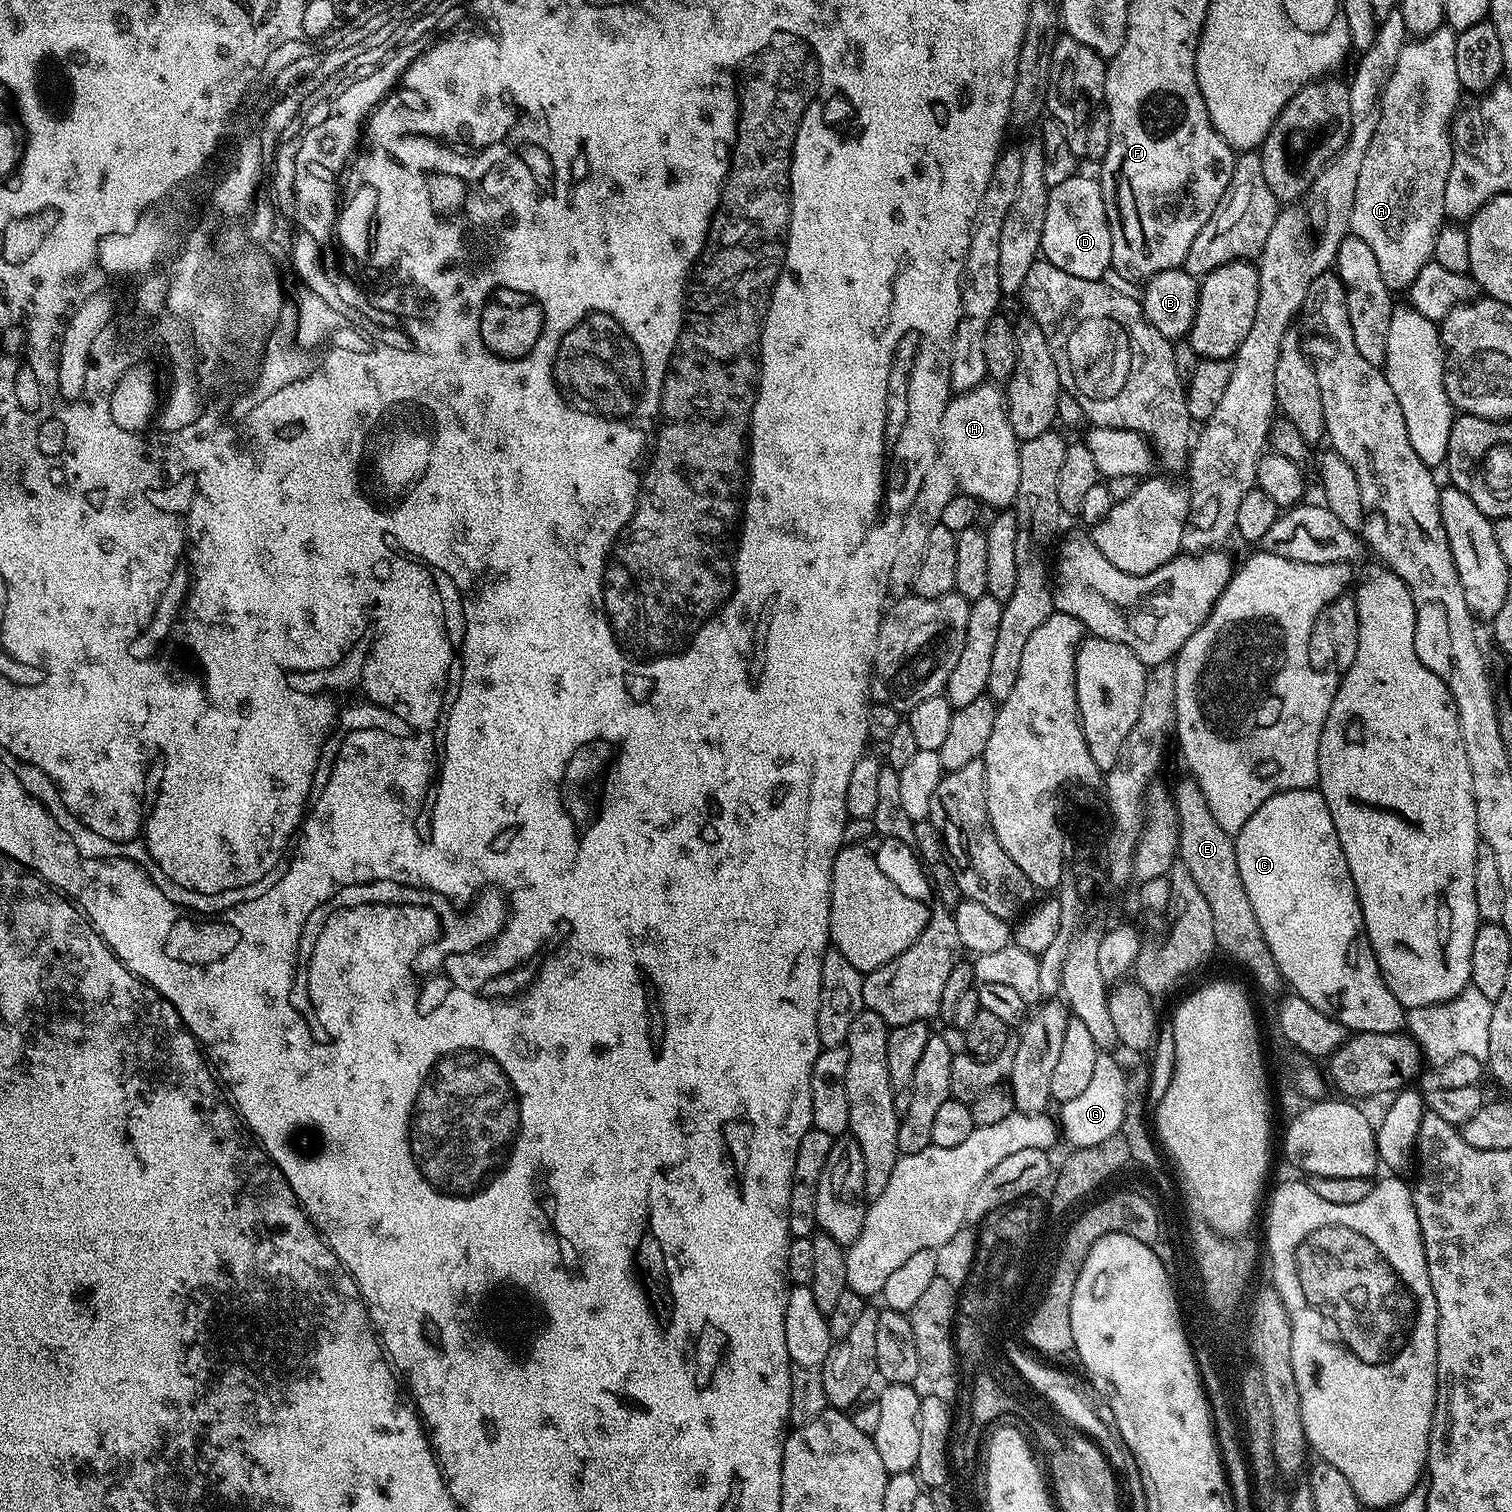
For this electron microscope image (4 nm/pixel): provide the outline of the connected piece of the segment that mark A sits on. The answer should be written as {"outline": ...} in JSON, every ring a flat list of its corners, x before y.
{"outline":[[1441,26,1419,38,1409,39,1402,46,1402,54,1398,54,1398,62,1380,96,1378,126,1374,138,1370,138,1370,146,1366,146,1362,171,1358,173,1350,232,1370,246,1374,258,1378,258,1382,282,1386,282,1388,291,1393,294,1403,293,1418,276,1418,270,1432,260,1434,242,1446,223,1446,178,1452,165,1450,125,1457,115,1456,103,1462,95,1455,62,1456,37,1457,33,1451,28]]}

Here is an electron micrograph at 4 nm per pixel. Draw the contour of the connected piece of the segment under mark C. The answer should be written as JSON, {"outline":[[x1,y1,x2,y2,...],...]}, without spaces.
{"outline":[[1299,788,1298,790,1286,790,1266,798,1254,814,1250,814,1250,822,1242,826,1240,833,1234,837,1236,842,1236,857,1238,858,1238,874,1242,874,1242,886,1246,886,1246,894,1250,898,1250,906,1254,906,1254,914,1258,918,1258,926,1262,926,1262,934,1266,938,1266,946,1270,946,1270,954,1274,954,1274,962,1278,966,1281,977,1289,984,1291,991,1301,996,1314,1010,1322,1010,1330,1018,1334,1018,1346,1030,1357,1032,1386,1032,1399,1033,1406,1024,1406,1009,1403,1004,1394,998,1390,986,1380,973,1378,962,1374,958,1374,952,1368,941,1368,935,1364,929,1364,915,1358,902,1358,894,1354,886,1354,878,1348,869,1346,854,1342,854,1342,842,1338,842,1338,830,1334,830,1334,818,1330,818,1330,810,1322,798,1322,794,1316,788]]}

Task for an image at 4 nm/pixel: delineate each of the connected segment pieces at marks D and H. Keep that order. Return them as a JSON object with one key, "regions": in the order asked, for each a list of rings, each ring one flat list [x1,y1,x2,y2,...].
{"regions":[[[1077,174,1049,188,1040,250,1043,259,1058,270,1066,270,1066,274,1074,274,1074,278,1105,279,1112,266,1112,243,1099,179]],[[992,382,979,384,977,388,969,388,953,395,949,399,946,410,942,414,940,435,934,449,934,455,928,461,928,469,922,478,922,486,904,516,904,525,898,538,898,554,894,554,894,562,888,571,888,582,893,597,899,598,909,595,914,578,918,574,918,566,922,566,922,553,926,551,926,538,930,535,932,525,938,524,942,518,942,510,950,498,959,496,972,496,986,504,993,504,997,510,1004,510,1015,501,1018,494,1018,458,1020,457,1020,444,1016,439,1014,430,1008,421,1006,396,1003,391,996,388]]]}

